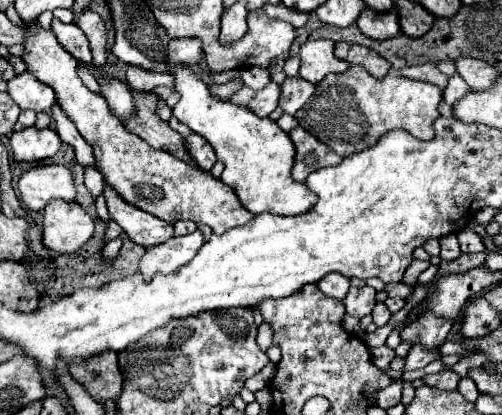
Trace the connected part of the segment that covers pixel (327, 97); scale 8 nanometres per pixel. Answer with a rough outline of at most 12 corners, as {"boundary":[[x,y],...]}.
{"boundary":[[361,66],[295,118],[339,156],[401,128],[431,140],[441,90]]}

